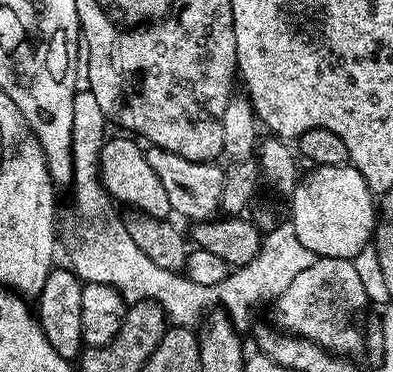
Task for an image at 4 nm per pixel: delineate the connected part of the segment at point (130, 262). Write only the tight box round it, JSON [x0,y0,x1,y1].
[70,89,315,333]

